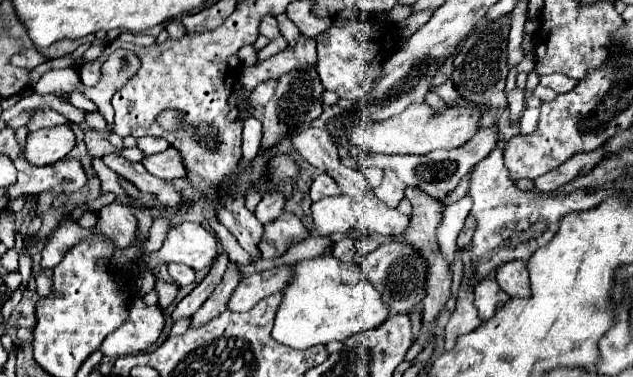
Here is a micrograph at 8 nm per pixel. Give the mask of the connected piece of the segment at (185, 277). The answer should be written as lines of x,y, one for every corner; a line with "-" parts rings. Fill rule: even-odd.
169,263
167,265
167,271
169,271
169,275
173,277
173,281
179,287
181,285
189,285
189,283
195,281
195,271
189,269
189,267
185,267
185,265
181,265
181,263

